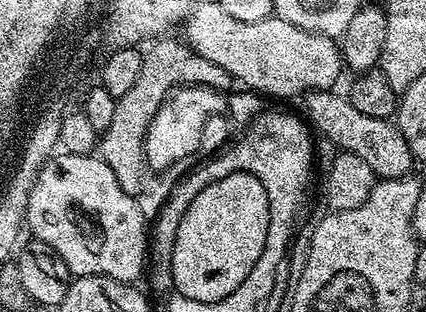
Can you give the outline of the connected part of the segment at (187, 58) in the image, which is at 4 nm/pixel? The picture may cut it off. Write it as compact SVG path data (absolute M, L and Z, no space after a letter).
M171 37L158 38L153 43L154 47L144 52L143 69L135 81L135 86L117 100L115 113L111 116L111 125L107 125L107 129L99 135L99 157L108 165L111 173L119 177L119 185L123 185L125 192L134 197L140 196L141 178L147 174L145 134L167 94L182 85L225 89L225 86L230 86L231 83L228 73L219 69L215 61L199 57L189 48L188 43L180 38L169 38Z

